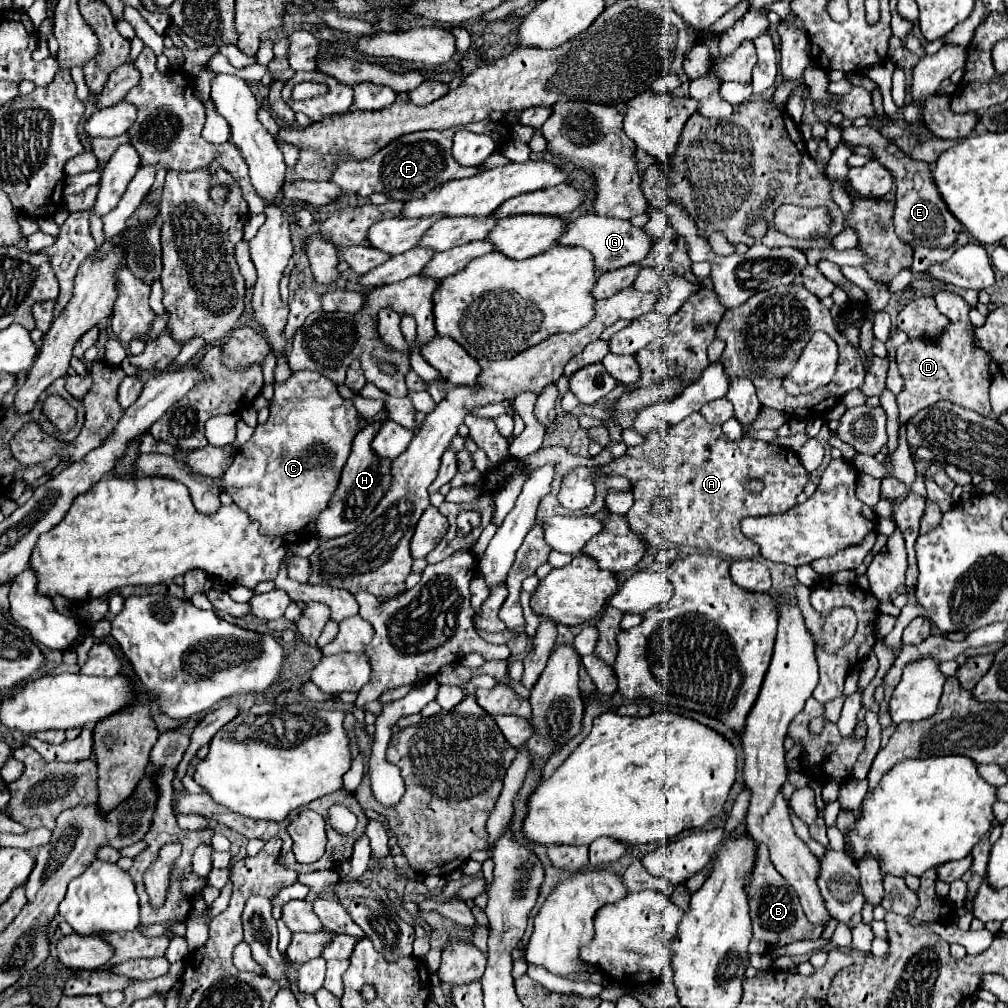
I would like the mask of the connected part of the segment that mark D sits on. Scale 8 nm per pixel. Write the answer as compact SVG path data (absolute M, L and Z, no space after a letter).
M949 290L937 292L935 302L937 308L943 310L943 314L949 318L949 326L933 340L921 337L909 339L897 349L897 366L905 380L903 392L897 396L899 418L901 422L907 422L915 412L939 400L949 400L957 406L989 416L991 414L991 406L989 406L991 356L983 348L975 346L975 338L973 338L975 328L969 322L971 306L959 294Z

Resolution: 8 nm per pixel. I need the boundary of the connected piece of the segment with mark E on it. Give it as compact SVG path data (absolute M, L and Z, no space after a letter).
M849 126L843 130L843 140L857 144L857 146L869 146L873 150L873 158L881 162L893 176L895 180L895 232L901 242L909 244L911 248L949 248L957 234L961 232L961 224L947 212L947 206L943 204L935 182L931 180L931 168L927 162L915 162L907 154L903 154L897 146L893 146L885 136L881 136L877 130L863 126L863 128L853 128Z

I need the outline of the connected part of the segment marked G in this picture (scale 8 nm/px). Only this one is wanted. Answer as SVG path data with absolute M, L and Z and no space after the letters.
M585 214L585 216L579 216L579 218L567 222L557 244L581 246L581 248L589 250L593 254L595 272L609 272L609 270L617 270L617 268L623 268L629 264L639 264L651 250L651 240L647 240L647 236L643 236L641 228L635 228L627 220L599 218L593 214Z

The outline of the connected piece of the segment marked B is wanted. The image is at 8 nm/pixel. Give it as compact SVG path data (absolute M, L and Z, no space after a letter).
M759 844L753 880L749 886L749 906L753 920L753 938L749 944L751 954L769 954L777 946L785 946L795 940L817 940L823 934L823 926L815 926L805 918L797 892L789 886L789 882L783 876L779 876L779 872L769 860L765 844Z

